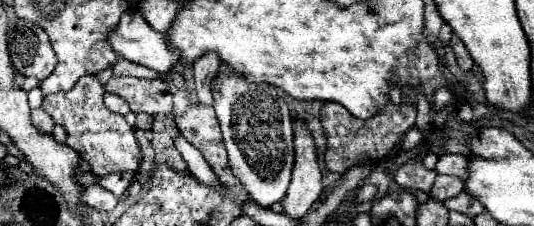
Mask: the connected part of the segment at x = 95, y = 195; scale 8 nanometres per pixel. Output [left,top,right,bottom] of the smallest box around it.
[83,184,119,210]

